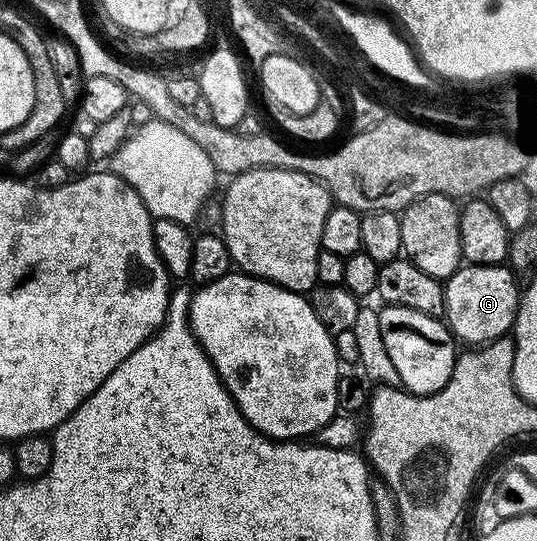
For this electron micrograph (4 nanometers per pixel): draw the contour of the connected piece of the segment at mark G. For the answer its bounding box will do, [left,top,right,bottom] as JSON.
[443,263,521,346]

